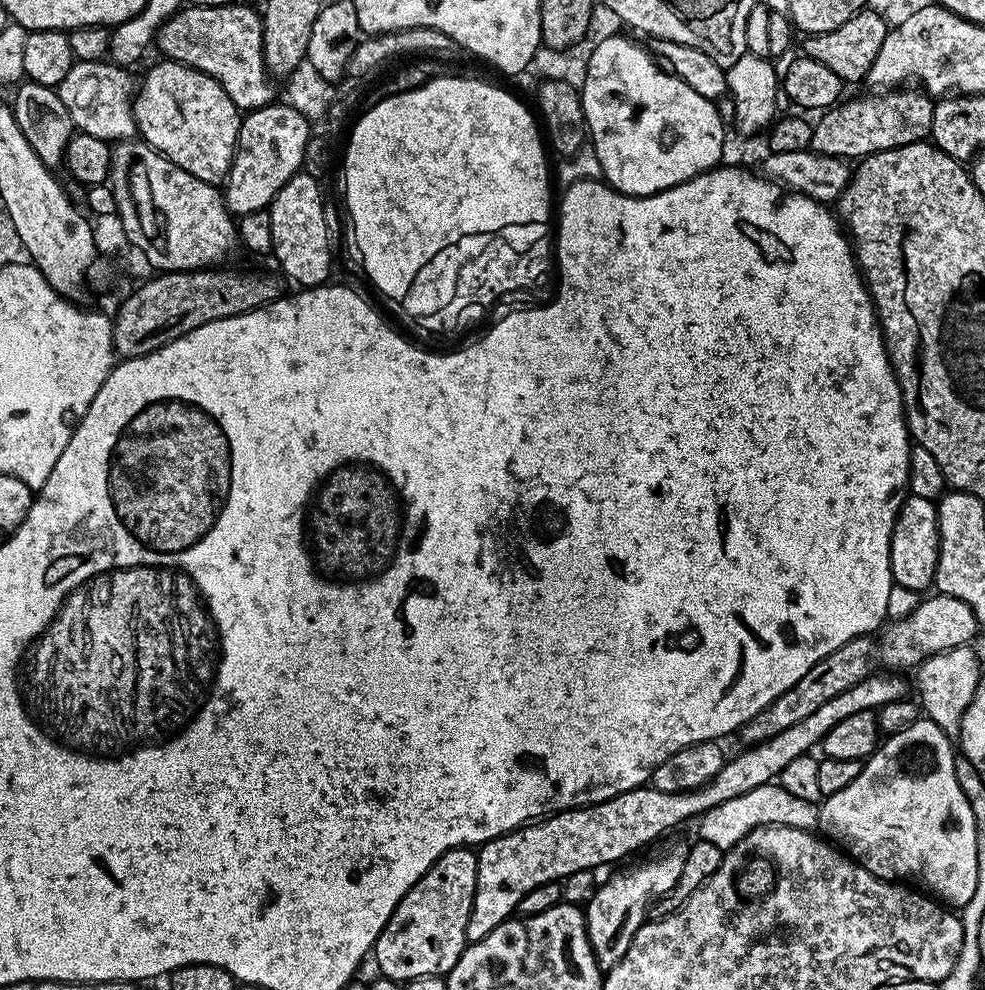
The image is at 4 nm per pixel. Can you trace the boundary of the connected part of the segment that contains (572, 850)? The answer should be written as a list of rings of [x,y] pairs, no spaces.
[[[870,674],[862,682],[850,686],[838,698],[830,698],[814,714],[802,718],[802,722],[794,722],[790,730],[770,738],[762,744],[755,744],[747,747],[741,756],[729,759],[714,774],[710,782],[706,782],[702,788],[686,790],[678,794],[666,794],[666,790],[658,790],[651,786],[626,790],[614,798],[610,798],[601,804],[585,804],[582,808],[567,808],[564,812],[553,812],[535,822],[529,822],[523,828],[516,828],[512,832],[505,832],[504,835],[487,840],[485,844],[479,845],[476,857],[476,893],[474,902],[470,910],[470,918],[466,922],[466,941],[481,940],[490,934],[502,923],[509,919],[519,909],[522,898],[534,890],[534,886],[551,884],[553,882],[563,882],[575,871],[586,871],[588,869],[600,870],[603,864],[612,864],[615,860],[620,860],[623,856],[628,856],[631,852],[636,852],[639,848],[644,848],[647,844],[655,842],[659,836],[667,834],[671,828],[676,828],[679,824],[684,824],[687,820],[695,821],[704,815],[705,812],[714,810],[714,806],[722,806],[722,802],[730,802],[730,798],[738,798],[738,794],[746,794],[746,790],[754,790],[763,784],[771,784],[779,777],[780,772],[786,769],[794,758],[809,755],[813,751],[812,747],[819,745],[824,736],[833,726],[838,726],[842,718],[850,718],[850,714],[859,712],[871,712],[879,710],[890,702],[898,702],[909,695],[908,684],[900,674],[884,674],[888,676],[876,676]]]

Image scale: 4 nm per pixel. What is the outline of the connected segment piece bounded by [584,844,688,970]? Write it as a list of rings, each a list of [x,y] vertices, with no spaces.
[[[676,844],[664,858],[620,872],[597,887],[584,908],[584,921],[588,927],[590,946],[601,969],[607,970],[622,962],[622,954],[630,950],[630,942],[634,942],[634,934],[638,934],[649,915],[652,901],[665,896],[678,882],[678,874],[682,874],[682,862],[686,862],[687,853],[685,845]]]

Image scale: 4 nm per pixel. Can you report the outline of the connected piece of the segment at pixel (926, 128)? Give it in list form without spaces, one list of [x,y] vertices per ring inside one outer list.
[[[892,90],[885,100],[864,96],[861,100],[848,100],[827,109],[824,116],[812,125],[811,150],[822,155],[843,158],[863,158],[882,150],[907,144],[919,144],[930,133],[933,101],[923,91]]]

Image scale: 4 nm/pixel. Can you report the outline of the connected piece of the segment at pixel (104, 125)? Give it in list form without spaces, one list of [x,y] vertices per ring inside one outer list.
[[[99,60],[98,62],[75,61],[66,77],[63,78],[56,89],[62,104],[66,106],[70,114],[73,127],[82,133],[90,134],[99,140],[109,142],[123,142],[133,139],[137,135],[136,120],[133,118],[132,102],[135,95],[136,80],[132,78],[133,73],[124,69],[119,64],[113,64],[110,60]]]

